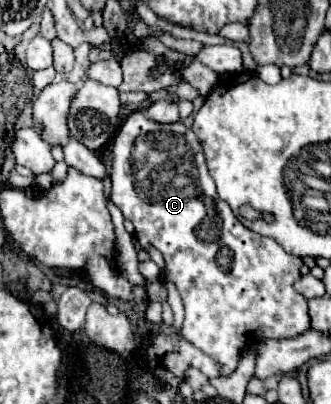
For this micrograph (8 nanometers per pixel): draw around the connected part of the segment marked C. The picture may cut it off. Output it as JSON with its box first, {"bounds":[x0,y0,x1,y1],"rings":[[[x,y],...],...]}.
{"bounds":[110,112,310,376],"rings":[[[132,112],[112,146],[110,180],[110,200],[122,210],[124,218],[132,220],[140,246],[162,252],[166,260],[166,278],[180,290],[186,308],[182,336],[220,362],[222,376],[230,376],[236,370],[240,352],[248,340],[260,342],[264,338],[294,338],[310,330],[308,300],[294,290],[302,258],[288,254],[274,238],[248,230],[234,216],[230,206],[218,198],[214,180],[206,168],[202,146],[190,128],[182,122],[150,122],[144,112]]]}

